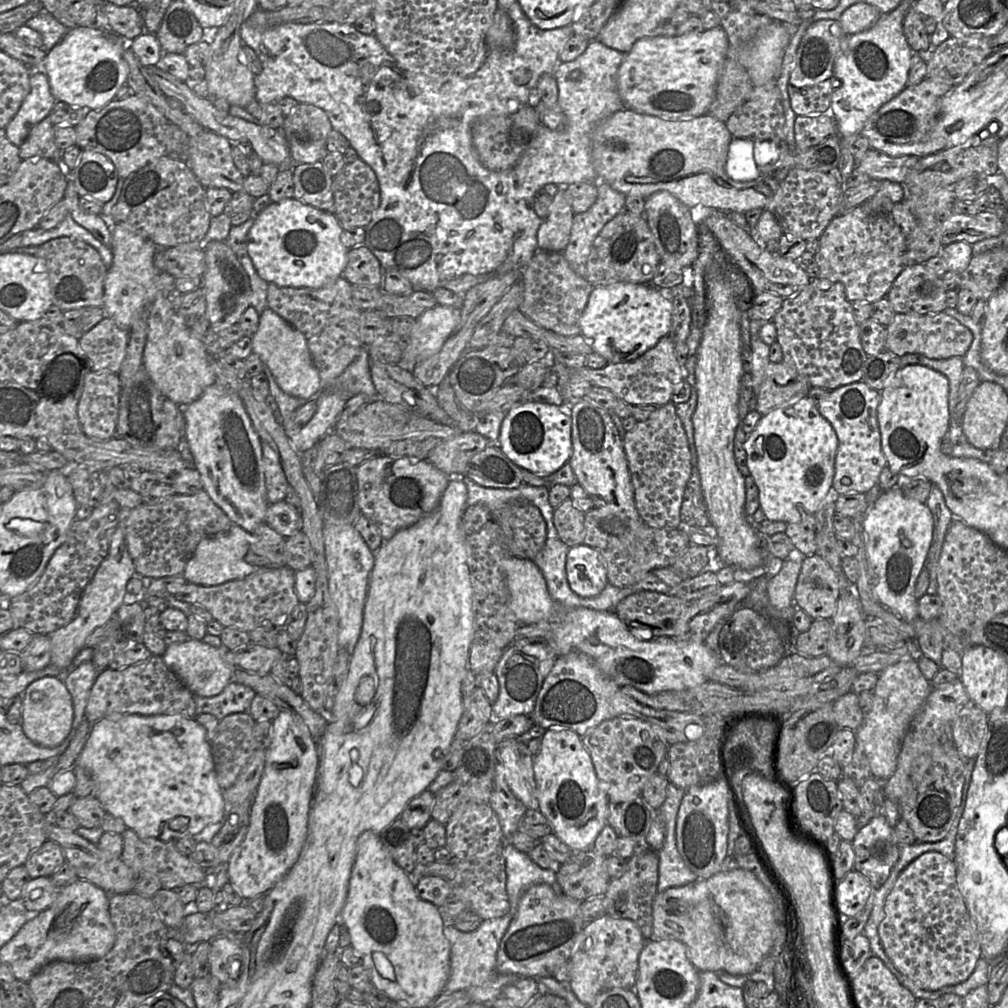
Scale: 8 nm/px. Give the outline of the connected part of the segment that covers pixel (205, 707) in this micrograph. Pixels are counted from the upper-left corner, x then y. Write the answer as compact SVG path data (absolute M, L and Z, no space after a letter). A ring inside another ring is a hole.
M230 681L221 693L212 697L194 695L196 714L209 713L219 721L233 713L249 712L256 692L246 685Z

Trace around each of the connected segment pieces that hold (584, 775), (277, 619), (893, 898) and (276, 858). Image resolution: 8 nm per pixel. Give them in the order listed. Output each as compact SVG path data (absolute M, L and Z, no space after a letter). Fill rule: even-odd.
M551 726L541 737L541 749L539 753L533 756L538 809L551 823L553 832L573 852L591 850L595 839L607 825L609 801L606 793L601 788L601 783L596 775L590 753L583 745L581 736L571 729Z
M283 566L214 586L187 582L184 589L173 596L182 602L205 607L223 627L234 627L248 633L259 627L280 630L285 628L291 612L299 603L294 584L295 572Z
M930 851L923 853L914 859L899 875L896 883L888 895L884 905L884 918L881 921L878 933L885 949L886 954L892 960L894 965L907 977L909 977L918 987L925 990L938 990L942 987L961 983L969 978L975 969L980 957L982 957L982 949L980 942L980 927L960 890L958 884L957 865L955 860L946 857L940 852Z
M287 710L279 711L272 721L272 739L266 749L264 771L250 808L248 830L226 864L228 882L239 891L244 900L266 895L286 876L300 856L308 835L310 811L319 775L317 746L318 741L298 717Z

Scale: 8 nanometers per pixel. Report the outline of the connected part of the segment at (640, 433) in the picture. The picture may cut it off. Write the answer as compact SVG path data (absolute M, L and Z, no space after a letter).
M669 402L659 406L645 421L637 421L636 426L626 431L623 437L634 499L640 518L651 527L661 529L678 528L681 522L680 510L684 491L692 472L691 453L686 432L677 415L675 404Z

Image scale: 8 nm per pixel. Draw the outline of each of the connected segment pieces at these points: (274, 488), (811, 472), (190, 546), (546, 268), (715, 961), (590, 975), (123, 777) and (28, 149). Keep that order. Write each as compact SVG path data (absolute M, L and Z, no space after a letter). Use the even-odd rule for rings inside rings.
M261 440L261 449L268 503L273 504L285 499L290 484L284 474L278 454L263 440Z
M809 396L793 404L782 404L762 416L744 448L767 519L796 523L802 513L814 515L818 511L832 487L837 447L835 430Z
M202 489L194 495L175 493L157 504L143 503L136 508L120 508L118 526L124 532L136 575L164 578L182 575L199 542L226 531L232 521Z
M539 249L520 273L523 300L519 311L541 327L564 336L581 333L580 318L593 286L578 275L562 252Z
M746 869L721 871L707 879L668 888L655 895L652 905L652 934L657 940L676 939L686 946L688 958L700 971L725 971L749 975L771 952L775 940L775 904L764 884Z
M604 914L585 924L569 959L569 984L579 1001L589 1006L605 990L633 989L636 985L639 955L646 941L638 926L628 919Z
M110 715L91 724L85 746L76 762L89 770L96 780L96 793L107 813L121 818L127 828L140 837L177 841L199 835L206 827L223 822L226 802L217 783L211 742L195 719L180 715ZM176 817L186 817L185 829L171 825Z
M48 116L31 129L19 146L21 159L46 158L61 162L62 152L54 142L54 124Z

